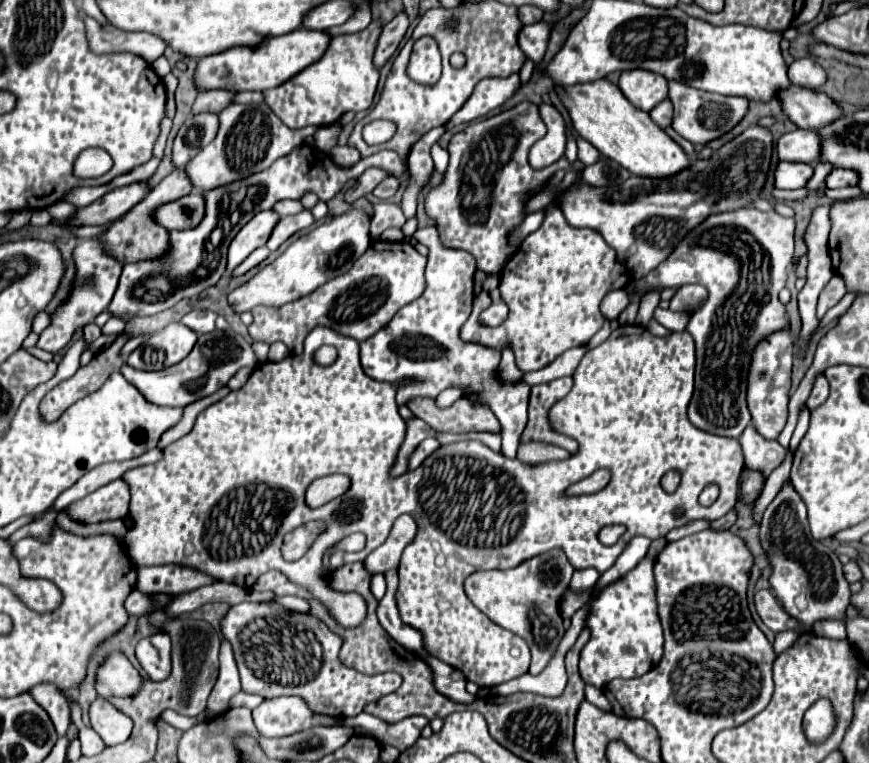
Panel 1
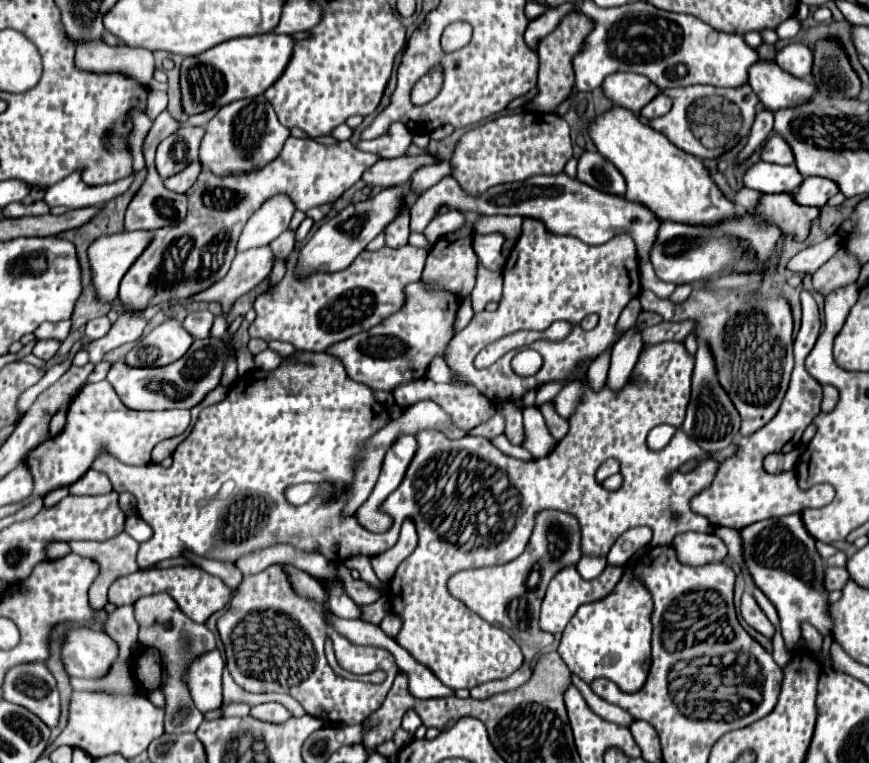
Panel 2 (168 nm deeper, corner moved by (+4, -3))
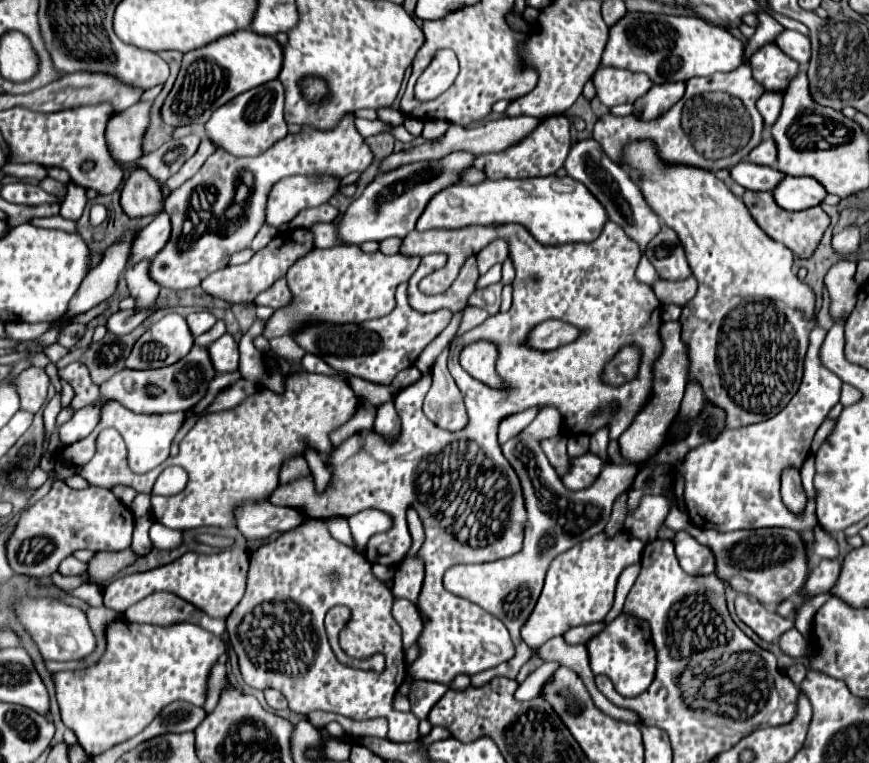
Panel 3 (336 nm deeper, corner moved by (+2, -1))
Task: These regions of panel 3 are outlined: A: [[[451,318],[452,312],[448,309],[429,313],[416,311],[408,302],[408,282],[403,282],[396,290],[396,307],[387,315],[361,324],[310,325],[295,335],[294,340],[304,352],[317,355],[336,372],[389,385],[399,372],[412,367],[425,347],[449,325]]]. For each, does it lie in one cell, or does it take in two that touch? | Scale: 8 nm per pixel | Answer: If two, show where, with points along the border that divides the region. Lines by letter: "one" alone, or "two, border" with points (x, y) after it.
A: one

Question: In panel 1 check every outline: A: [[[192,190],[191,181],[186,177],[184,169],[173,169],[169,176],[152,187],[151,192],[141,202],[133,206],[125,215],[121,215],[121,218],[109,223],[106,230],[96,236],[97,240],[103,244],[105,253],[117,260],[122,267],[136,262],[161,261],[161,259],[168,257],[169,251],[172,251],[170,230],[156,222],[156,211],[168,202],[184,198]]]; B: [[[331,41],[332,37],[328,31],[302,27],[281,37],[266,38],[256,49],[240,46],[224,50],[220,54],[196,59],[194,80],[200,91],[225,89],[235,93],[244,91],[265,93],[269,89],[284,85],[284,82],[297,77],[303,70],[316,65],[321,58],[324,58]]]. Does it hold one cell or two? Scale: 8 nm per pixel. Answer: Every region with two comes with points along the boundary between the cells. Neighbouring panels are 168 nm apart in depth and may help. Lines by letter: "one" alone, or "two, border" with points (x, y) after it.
A: one
B: one

